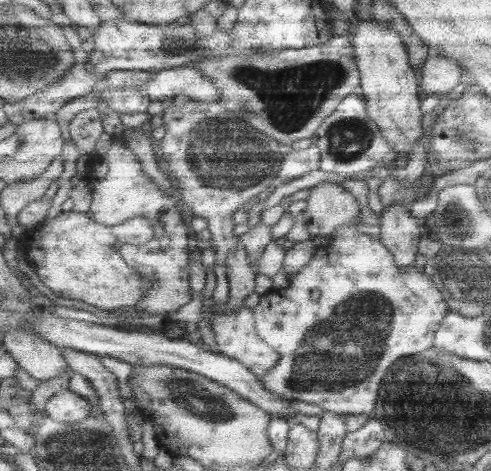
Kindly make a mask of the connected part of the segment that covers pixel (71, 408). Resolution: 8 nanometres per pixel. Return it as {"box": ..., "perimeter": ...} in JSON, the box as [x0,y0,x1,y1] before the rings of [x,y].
{"box":[46,389,96,423],"perimeter":[[[60,389],[48,403],[46,403],[46,415],[48,419],[54,419],[58,423],[82,423],[84,419],[90,419],[96,413],[92,407],[92,401],[76,395],[70,389]]]}

